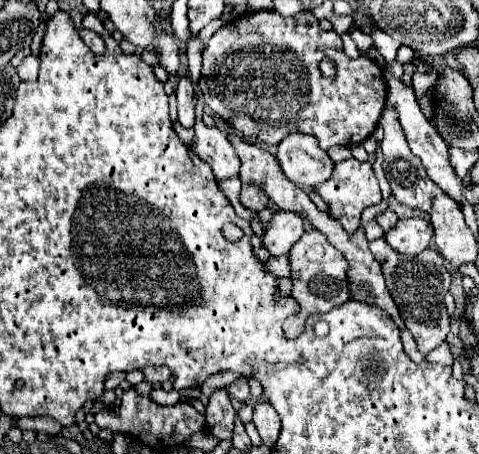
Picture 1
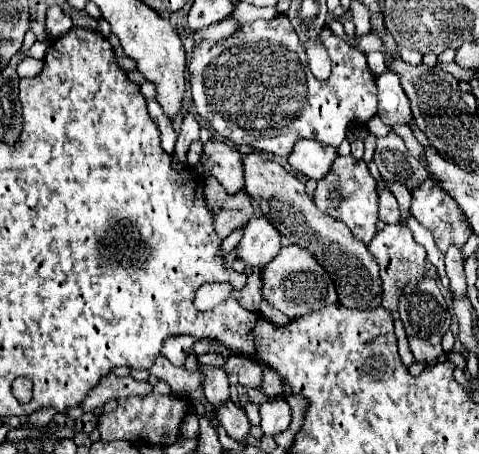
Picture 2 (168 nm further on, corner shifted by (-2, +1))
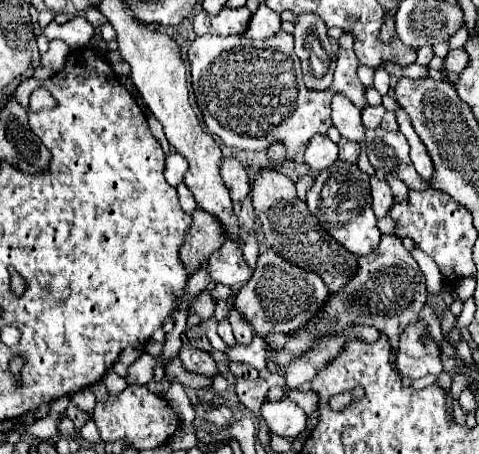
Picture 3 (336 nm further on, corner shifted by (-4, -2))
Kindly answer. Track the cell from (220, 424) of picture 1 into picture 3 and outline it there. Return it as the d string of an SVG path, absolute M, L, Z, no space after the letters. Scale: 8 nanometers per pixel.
M189 344L189 346L181 346L179 358L181 358L183 366L185 366L189 372L197 372L197 374L201 374L201 376L205 376L205 378L211 378L211 380L213 380L217 374L221 374L219 368L217 368L217 364L215 364L215 360L213 360L207 352L203 352L203 350L199 350L199 348L193 348L191 344Z

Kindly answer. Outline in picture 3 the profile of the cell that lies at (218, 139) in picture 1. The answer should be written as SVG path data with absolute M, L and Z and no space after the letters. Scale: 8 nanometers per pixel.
M229 156L229 158L223 158L223 164L221 164L221 178L231 194L231 200L233 204L241 202L247 194L249 194L249 176L247 176L247 170L243 168L243 164Z

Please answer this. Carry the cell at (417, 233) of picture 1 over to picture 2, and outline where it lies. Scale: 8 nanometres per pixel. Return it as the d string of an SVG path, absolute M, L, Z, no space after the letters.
M385 225L383 231L379 231L373 241L369 243L369 253L373 253L373 259L379 265L379 277L381 277L381 307L387 311L397 311L399 297L405 293L409 285L417 285L421 277L425 277L425 249L413 241L411 229L401 225Z

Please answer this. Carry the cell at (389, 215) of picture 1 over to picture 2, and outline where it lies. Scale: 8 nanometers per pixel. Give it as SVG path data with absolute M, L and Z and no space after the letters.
M379 187L379 219L383 223L397 223L399 221L399 205L393 193L385 187Z

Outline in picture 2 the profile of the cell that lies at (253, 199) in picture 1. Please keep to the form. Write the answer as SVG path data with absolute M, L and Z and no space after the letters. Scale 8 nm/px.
M213 177L205 179L203 195L213 213L213 229L221 239L231 235L235 229L245 227L253 215L253 201L245 191L239 191L235 197L227 195Z

